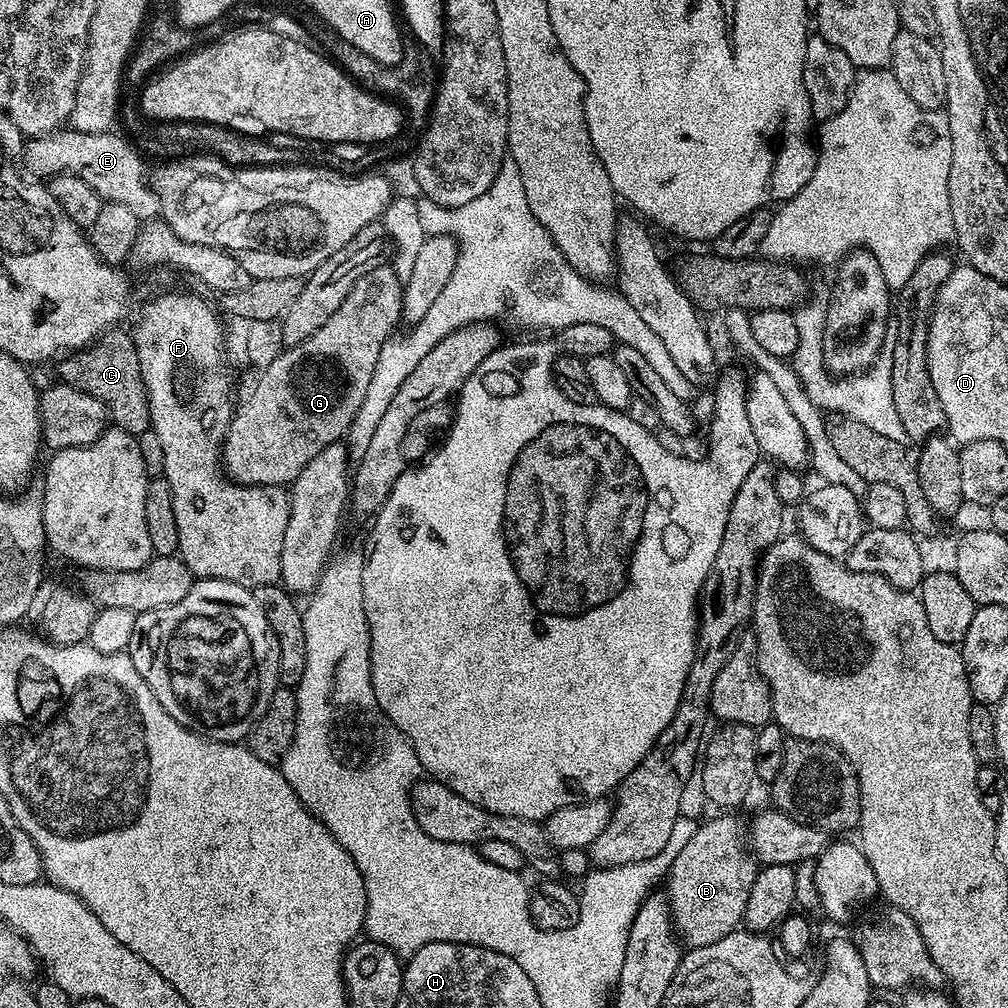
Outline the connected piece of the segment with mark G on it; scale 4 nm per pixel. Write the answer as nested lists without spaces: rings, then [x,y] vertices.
[[[373,266],[362,273],[358,278],[358,282],[354,282],[350,294],[346,294],[346,302],[342,302],[342,306],[338,306],[338,310],[334,310],[334,314],[330,314],[330,322],[325,322],[320,329],[314,330],[314,334],[310,338],[306,338],[306,342],[298,342],[285,347],[280,356],[256,376],[258,377],[256,385],[253,386],[248,400],[242,401],[241,404],[239,401],[235,405],[232,420],[229,422],[228,429],[224,435],[224,446],[220,449],[220,458],[225,477],[231,480],[232,483],[249,484],[250,486],[258,486],[259,484],[262,486],[290,486],[296,481],[298,474],[302,474],[302,470],[306,470],[306,464],[312,458],[322,454],[322,450],[326,450],[326,446],[337,444],[347,437],[350,426],[358,414],[358,406],[362,406],[362,398],[366,398],[366,389],[370,387],[370,378],[374,378],[374,366],[378,366],[378,354],[382,350],[384,343],[397,331],[396,323],[401,323],[404,310],[402,282],[396,277],[392,266],[380,267]]]

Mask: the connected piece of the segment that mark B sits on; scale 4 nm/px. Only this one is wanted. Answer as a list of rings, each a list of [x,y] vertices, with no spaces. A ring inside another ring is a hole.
[[[736,814],[716,815],[720,816],[706,821],[689,840],[683,841],[682,854],[674,858],[666,877],[672,923],[689,949],[710,946],[741,927],[750,886],[754,886],[758,871],[758,861],[746,847],[745,821],[743,824],[732,816]]]

